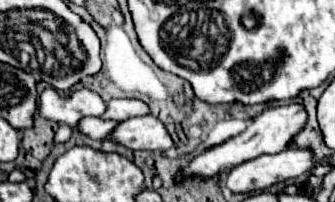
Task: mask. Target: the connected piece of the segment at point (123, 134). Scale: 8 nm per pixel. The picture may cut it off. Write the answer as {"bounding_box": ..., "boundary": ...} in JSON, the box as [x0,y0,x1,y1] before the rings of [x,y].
{"bounding_box":[109,117,173,151],"boundary":[[[135,117],[119,123],[115,133],[109,135],[111,141],[117,141],[129,149],[149,149],[149,151],[167,151],[173,147],[171,135],[165,125],[153,117]]]}

